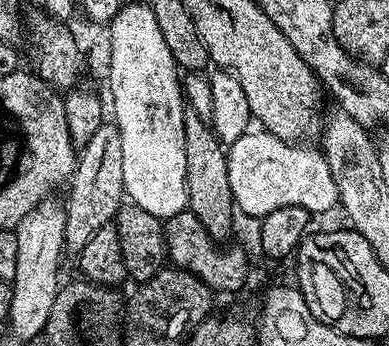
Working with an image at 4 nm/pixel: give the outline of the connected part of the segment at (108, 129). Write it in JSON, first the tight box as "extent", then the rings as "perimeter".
{"extent":[62,122,125,254],"perimeter":[[[112,122],[98,126],[90,142],[79,153],[76,169],[72,175],[68,201],[62,207],[66,214],[64,247],[69,253],[78,254],[98,230],[109,227],[115,221],[116,213],[125,203],[124,194],[124,134]]]}

